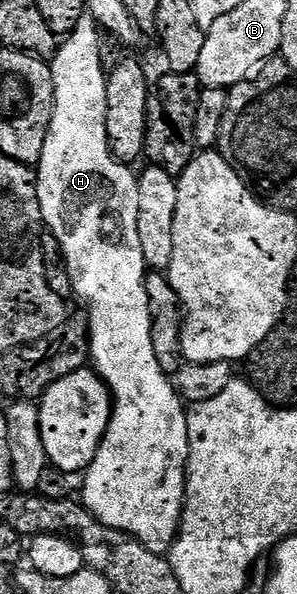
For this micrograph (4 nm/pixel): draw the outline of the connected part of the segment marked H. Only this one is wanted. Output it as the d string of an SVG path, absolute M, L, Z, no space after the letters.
M84 17L81 21L78 22L76 25L76 29L72 32L70 32L69 35L65 36L61 40L60 46L58 48L58 52L55 53L53 60L52 60L52 66L54 68L54 112L52 113L52 119L50 120L50 128L48 129L48 137L44 141L44 153L40 157L40 161L38 164L36 164L36 178L38 180L38 196L40 197L40 209L42 210L42 221L45 227L45 230L47 232L50 231L52 234L54 234L53 242L56 244L59 251L62 252L62 262L66 264L66 272L70 275L70 280L72 281L72 285L74 286L74 295L77 296L77 298L82 298L84 302L86 302L86 307L84 307L85 314L89 315L90 317L90 359L92 360L92 367L93 370L97 371L98 376L101 377L106 383L106 386L110 388L110 394L112 396L112 410L110 412L110 424L108 425L108 429L104 433L104 437L102 438L102 443L98 447L98 452L96 453L96 457L92 462L90 462L89 467L86 468L84 472L84 478L86 478L86 484L81 484L80 487L80 502L83 507L86 507L94 514L95 517L98 518L98 520L103 523L104 525L108 525L112 529L116 529L117 531L125 531L127 535L133 535L137 538L139 543L142 543L147 547L149 551L152 553L156 553L157 555L166 555L167 552L169 552L170 544L174 542L174 539L178 535L178 528L182 522L182 508L186 502L186 462L188 461L188 457L190 456L190 446L188 445L188 421L186 420L188 411L187 408L184 406L184 400L181 395L178 394L171 376L167 375L165 371L162 371L160 369L160 361L156 361L156 353L152 353L152 333L150 332L150 306L148 305L148 293L146 292L146 276L148 274L148 268L146 265L146 262L144 261L144 253L140 249L140 229L138 228L138 218L140 217L140 189L138 188L138 175L135 174L127 164L118 162L117 159L115 159L114 154L110 151L110 142L108 141L108 133L106 132L106 76L107 72L104 70L102 71L102 43L100 40L98 40L98 35L100 36L100 28L97 23L94 22L93 19L89 17Z

